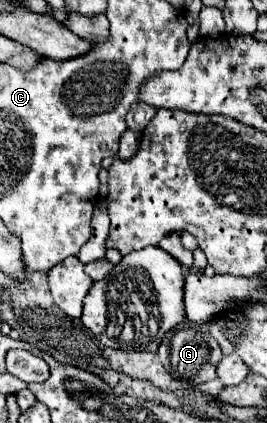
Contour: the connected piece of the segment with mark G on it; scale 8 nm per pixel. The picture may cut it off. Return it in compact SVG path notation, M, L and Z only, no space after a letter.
M187 320L177 324L173 332L163 340L159 346L159 358L165 370L175 378L175 380L185 380L189 384L203 384L207 380L215 378L215 364L221 360L221 348L217 346L217 340L209 336L205 326L201 324L189 324Z

